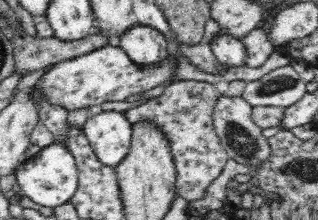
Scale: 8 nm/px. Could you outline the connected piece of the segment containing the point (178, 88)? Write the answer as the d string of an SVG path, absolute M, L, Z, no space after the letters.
M177 80L171 82L160 96L122 113L132 127L147 123L168 141L177 171L176 196L187 203L200 201L208 195L209 187L223 172L230 158L213 123L215 105L221 97L214 83Z

